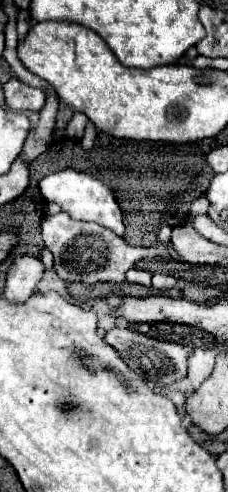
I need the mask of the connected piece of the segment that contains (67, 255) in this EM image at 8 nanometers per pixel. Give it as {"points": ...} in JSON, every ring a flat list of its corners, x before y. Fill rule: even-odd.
{"points":[[66,212,56,216,46,216,42,220,42,240,44,246,54,254,54,268,58,276,66,282,124,282,124,274,138,262,138,258,163,257,168,253,169,242,158,242,150,248,138,248,118,238,114,232,106,230,94,222,76,222]]}

